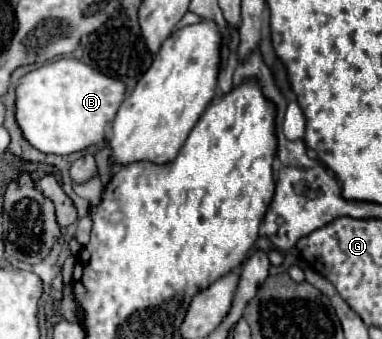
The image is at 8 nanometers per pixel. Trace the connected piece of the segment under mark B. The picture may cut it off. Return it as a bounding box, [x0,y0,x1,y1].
[16,59,124,155]

